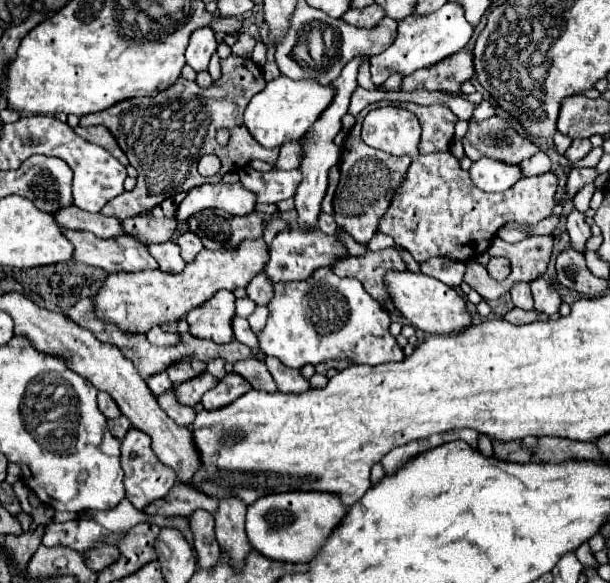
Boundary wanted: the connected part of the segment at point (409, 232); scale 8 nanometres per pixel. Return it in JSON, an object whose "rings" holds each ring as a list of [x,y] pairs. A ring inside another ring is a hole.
{"rings":[[[437,152],[437,154],[411,154],[413,164],[409,166],[409,172],[405,174],[405,180],[397,192],[397,196],[391,200],[389,210],[379,222],[379,232],[385,232],[393,236],[395,244],[409,250],[411,256],[417,262],[425,262],[431,256],[445,256],[453,260],[467,260],[471,256],[485,252],[497,234],[497,230],[507,222],[519,222],[519,224],[537,224],[551,216],[553,208],[559,204],[555,200],[557,190],[557,178],[551,172],[545,172],[541,176],[533,178],[521,178],[513,188],[507,192],[489,194],[479,188],[473,188],[469,174],[459,166],[459,160],[451,152]]]}

